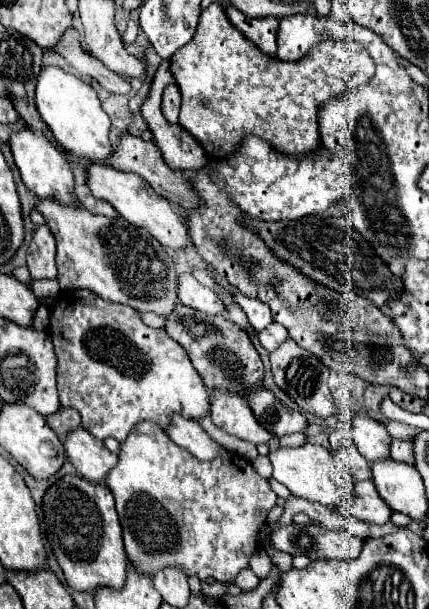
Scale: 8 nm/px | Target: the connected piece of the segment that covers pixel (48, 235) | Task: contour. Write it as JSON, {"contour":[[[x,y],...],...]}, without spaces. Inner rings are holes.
{"contour":[[[38,226],[32,234],[28,254],[26,254],[26,264],[32,280],[56,278],[54,256],[56,256],[56,242],[52,232],[46,226]]]}

